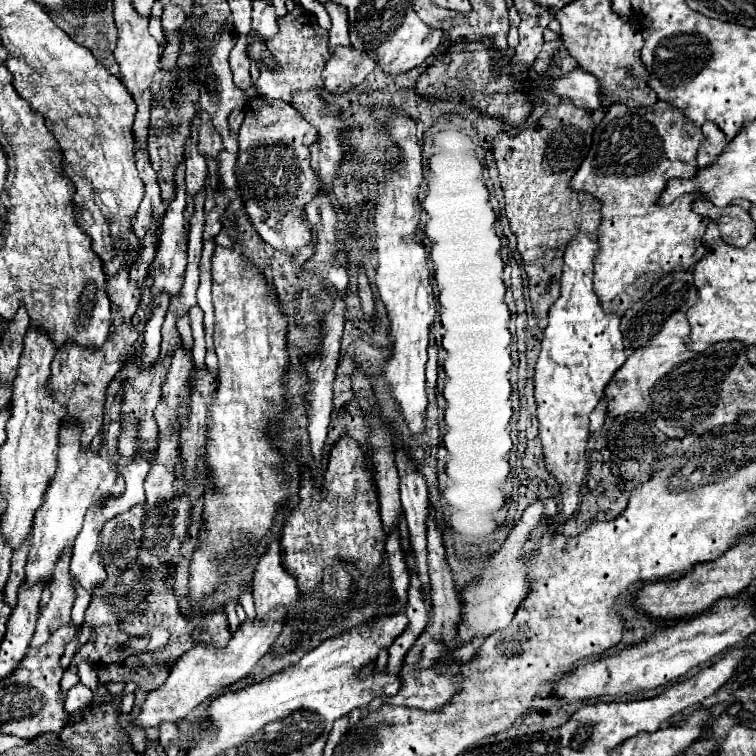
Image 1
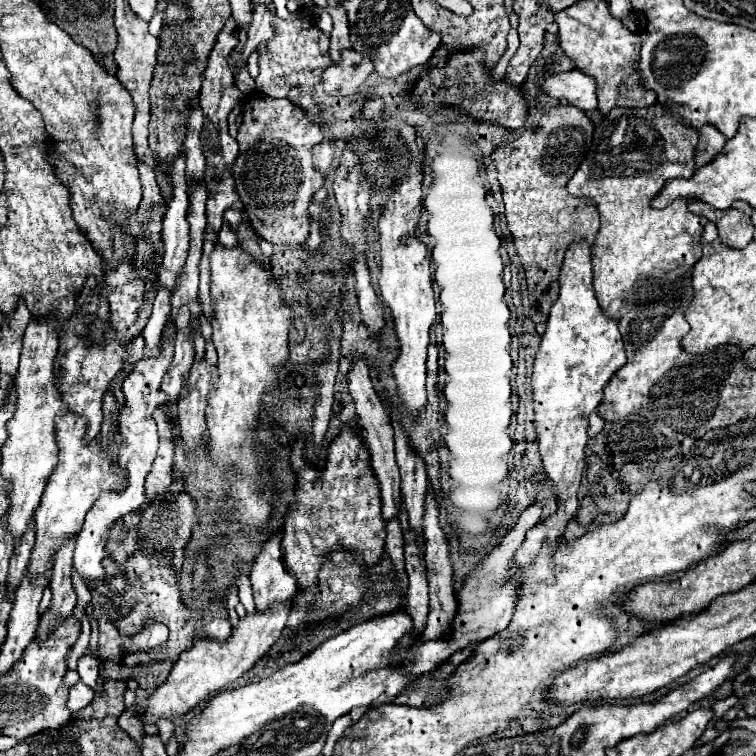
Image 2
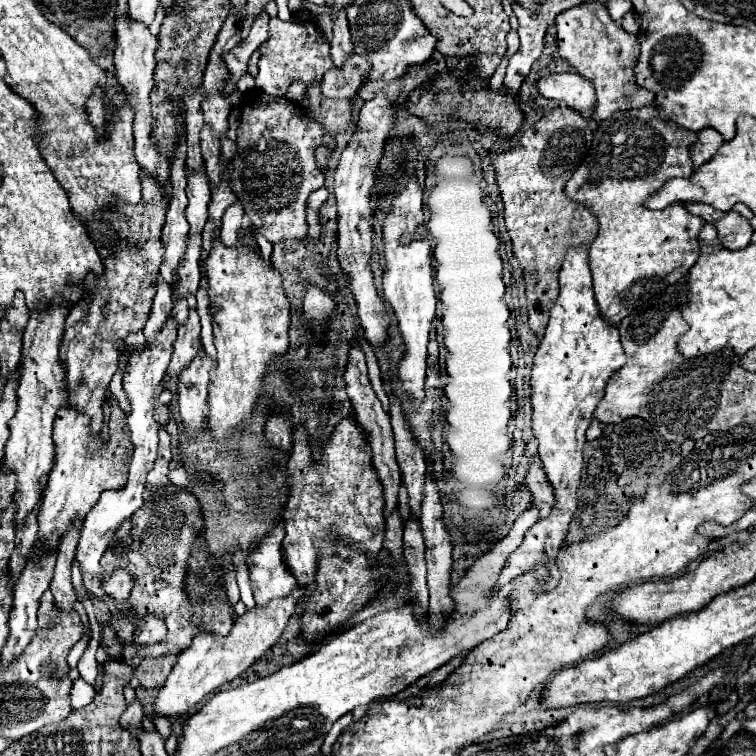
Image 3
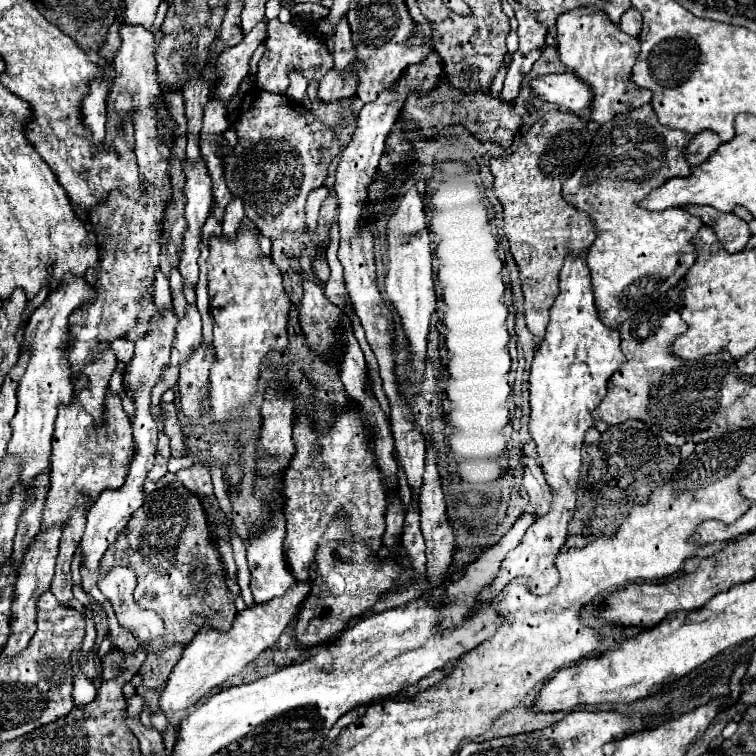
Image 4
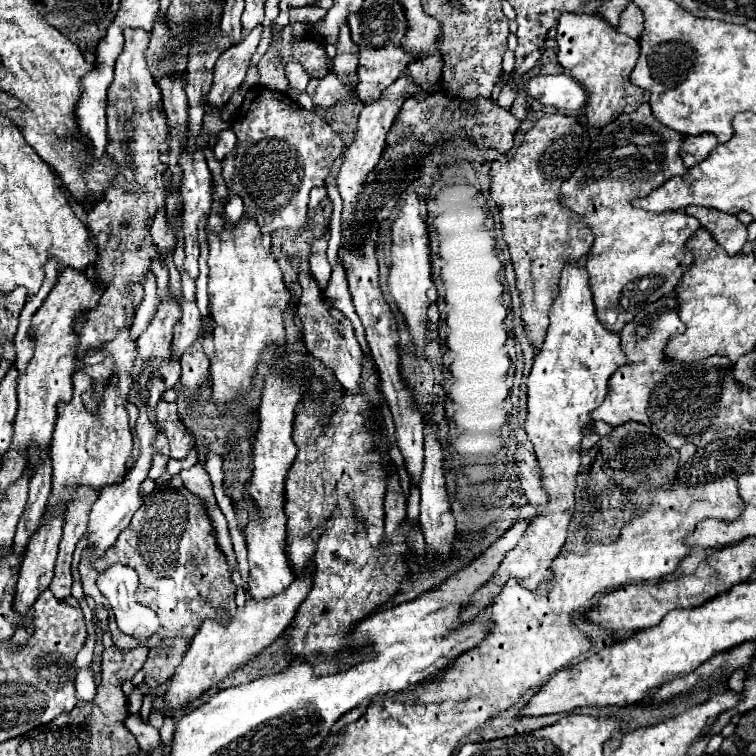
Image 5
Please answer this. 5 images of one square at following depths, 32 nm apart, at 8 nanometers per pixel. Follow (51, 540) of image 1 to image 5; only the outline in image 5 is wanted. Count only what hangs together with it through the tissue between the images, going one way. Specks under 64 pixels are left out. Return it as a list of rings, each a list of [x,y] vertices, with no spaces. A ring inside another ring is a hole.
[[[128,328],[104,344],[104,348],[88,350],[84,364],[100,364],[104,356],[112,356],[114,360],[114,374],[118,374],[118,386],[110,382],[104,386],[104,396],[100,400],[100,408],[96,414],[88,412],[82,402],[84,392],[92,392],[92,378],[76,370],[72,374],[72,400],[68,404],[60,404],[58,420],[54,428],[54,438],[50,444],[50,458],[54,466],[54,480],[52,480],[52,494],[48,500],[48,508],[54,508],[58,500],[70,502],[72,492],[80,484],[90,484],[96,490],[108,484],[118,484],[126,474],[126,460],[132,454],[132,432],[128,426],[128,412],[126,402],[132,388],[132,380],[128,380],[128,372],[132,372],[132,360],[136,360],[136,340],[130,336]]]

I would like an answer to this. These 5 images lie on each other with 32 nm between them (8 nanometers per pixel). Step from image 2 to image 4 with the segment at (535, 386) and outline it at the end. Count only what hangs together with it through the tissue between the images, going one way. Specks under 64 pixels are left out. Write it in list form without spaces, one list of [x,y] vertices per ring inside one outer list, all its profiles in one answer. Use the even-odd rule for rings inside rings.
[[[586,254],[568,256],[560,272],[560,294],[550,308],[550,324],[528,378],[530,392],[530,422],[528,432],[536,442],[536,452],[540,456],[540,468],[544,472],[546,484],[552,492],[550,510],[546,516],[540,516],[524,534],[518,548],[512,550],[496,576],[496,580],[486,586],[480,594],[480,602],[494,600],[512,578],[518,576],[538,576],[552,570],[554,558],[566,542],[566,528],[574,514],[576,486],[582,466],[582,446],[584,434],[594,426],[592,412],[606,396],[606,384],[610,376],[626,362],[626,356],[620,348],[620,334],[604,326],[598,318],[598,310],[592,298],[590,272],[586,268]]]

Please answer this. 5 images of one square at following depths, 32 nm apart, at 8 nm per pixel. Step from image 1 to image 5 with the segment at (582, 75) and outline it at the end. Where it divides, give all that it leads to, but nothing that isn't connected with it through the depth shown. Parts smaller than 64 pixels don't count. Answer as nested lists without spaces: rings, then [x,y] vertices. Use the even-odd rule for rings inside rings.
[[[566,74],[556,76],[534,76],[530,78],[524,88],[526,96],[538,100],[544,106],[554,108],[566,108],[572,112],[578,112],[586,104],[586,92],[580,84],[576,84]]]

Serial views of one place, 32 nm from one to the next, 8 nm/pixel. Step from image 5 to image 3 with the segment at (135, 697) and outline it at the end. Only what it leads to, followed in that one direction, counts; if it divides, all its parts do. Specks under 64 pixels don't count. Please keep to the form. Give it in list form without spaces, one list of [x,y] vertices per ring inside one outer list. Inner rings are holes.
[[[134,698],[134,700],[128,704],[126,712],[122,714],[122,726],[124,726],[126,730],[130,730],[134,736],[136,736],[134,728],[142,726],[142,704],[140,704],[138,698]]]

